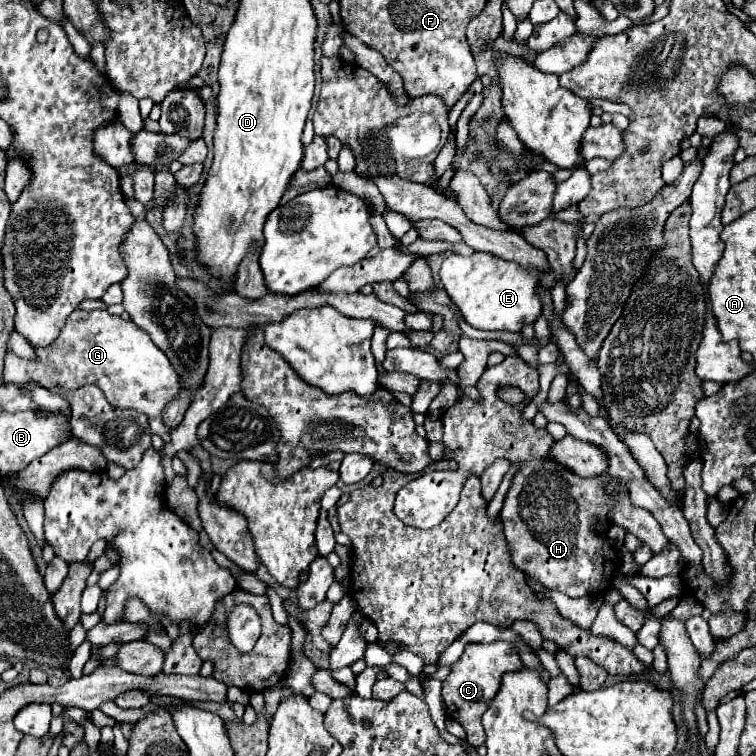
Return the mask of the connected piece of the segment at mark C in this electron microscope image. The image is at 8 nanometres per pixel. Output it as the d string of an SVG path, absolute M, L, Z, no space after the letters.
M505 641L495 643L477 643L467 645L465 653L457 663L451 665L449 677L443 681L443 701L445 701L445 713L449 719L455 719L459 725L467 731L467 741L473 747L479 747L485 743L485 731L481 725L481 717L487 711L491 699L497 695L501 687L501 677L509 671L523 669L523 661L519 657L519 651Z

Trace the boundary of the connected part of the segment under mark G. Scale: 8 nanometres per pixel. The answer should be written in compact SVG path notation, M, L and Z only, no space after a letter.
M73 311L61 335L49 347L35 347L35 359L21 359L13 353L5 357L5 379L37 381L47 391L67 395L83 385L99 385L105 399L119 409L135 409L147 415L151 433L171 433L161 421L165 403L181 393L177 373L165 359L165 353L153 345L149 335L133 321L123 321L107 311Z

